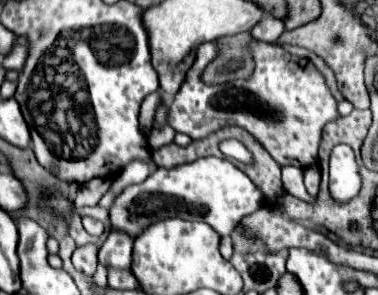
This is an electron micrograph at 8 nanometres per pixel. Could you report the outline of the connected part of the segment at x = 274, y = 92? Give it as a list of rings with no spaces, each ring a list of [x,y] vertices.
[[[257,42],[251,46],[255,58],[255,72],[251,80],[233,80],[223,86],[207,86],[201,82],[199,74],[205,64],[217,56],[213,44],[201,44],[197,48],[195,62],[185,74],[179,92],[169,106],[169,126],[175,132],[183,132],[193,140],[205,138],[209,132],[217,130],[225,122],[235,122],[237,126],[251,132],[253,138],[275,158],[279,166],[305,168],[317,158],[317,148],[321,142],[323,126],[337,116],[337,102],[327,92],[323,76],[303,60],[297,64],[291,54],[281,46],[271,46]]]

